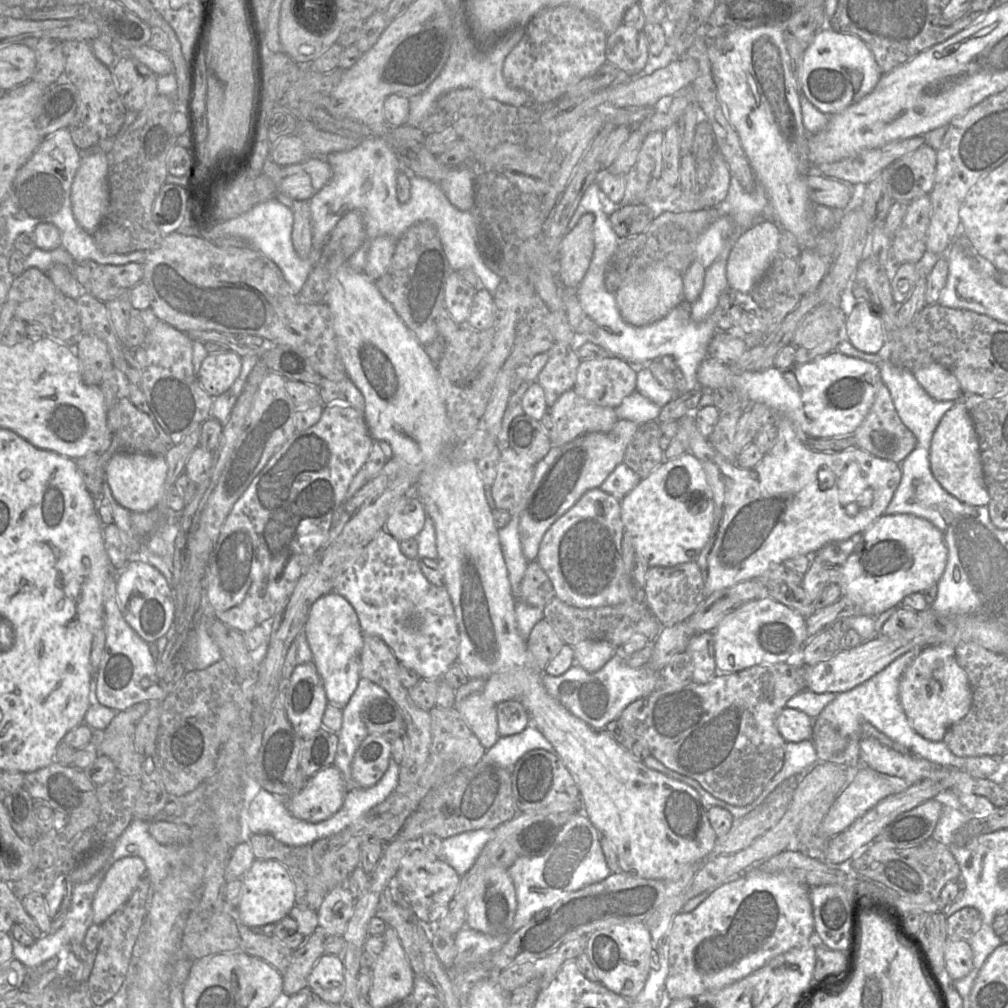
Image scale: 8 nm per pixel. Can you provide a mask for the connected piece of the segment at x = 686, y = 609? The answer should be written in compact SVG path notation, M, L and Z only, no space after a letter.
M696 561L673 567L651 567L646 574L643 601L660 625L666 628L688 619L706 597L702 572Z

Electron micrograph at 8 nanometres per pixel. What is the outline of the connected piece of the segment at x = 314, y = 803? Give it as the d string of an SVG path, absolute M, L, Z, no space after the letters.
M332 764L309 777L300 792L283 801L295 818L317 823L338 812L343 806L345 795L342 774Z

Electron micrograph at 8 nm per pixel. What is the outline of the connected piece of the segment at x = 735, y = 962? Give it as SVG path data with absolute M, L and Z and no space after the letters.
M752 867L735 879L720 884L693 911L674 918L669 939L669 970L664 993L670 1000L701 995L726 987L766 965L774 957L815 940L809 888L783 874Z

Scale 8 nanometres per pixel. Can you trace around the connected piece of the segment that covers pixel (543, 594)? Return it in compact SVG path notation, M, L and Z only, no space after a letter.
M535 559L528 562L519 589L519 598L530 606L544 608L555 597L549 577Z

